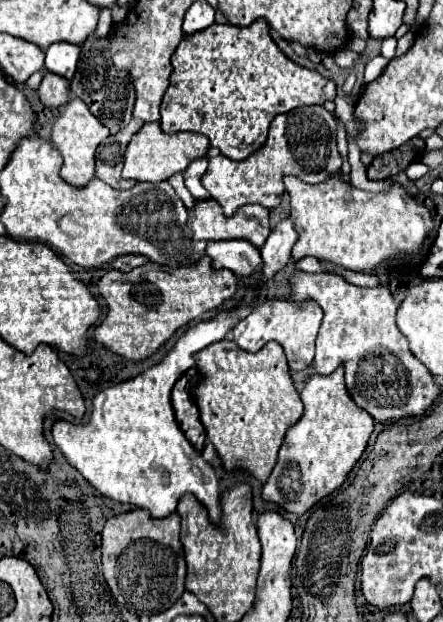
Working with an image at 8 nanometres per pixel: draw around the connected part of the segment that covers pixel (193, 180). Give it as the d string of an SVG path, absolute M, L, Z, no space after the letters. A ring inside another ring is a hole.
M201 157L201 159L195 159L195 161L187 167L187 171L183 173L183 175L185 175L185 185L187 185L187 189L189 189L191 195L197 197L199 201L211 199L209 191L201 185L201 175L205 173L205 169L207 169L207 157Z

